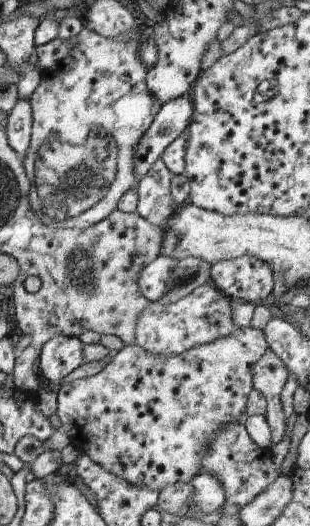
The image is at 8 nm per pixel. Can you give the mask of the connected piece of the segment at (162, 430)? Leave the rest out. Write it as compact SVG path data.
M239 326L235 332L208 344L196 345L187 352L175 354L154 354L136 343L125 346L105 368L94 376L74 380L62 385L58 391L58 408L56 414L62 421L60 431L68 434L70 443L80 454L89 454L101 467L105 468L117 477L136 486L145 486L150 490L160 492L170 485L189 484L190 481L201 473L204 465L204 453L210 449L216 435L230 422L246 421L248 409L247 395L254 385L251 385L251 377L255 377L255 365L268 351L264 331L252 326Z

